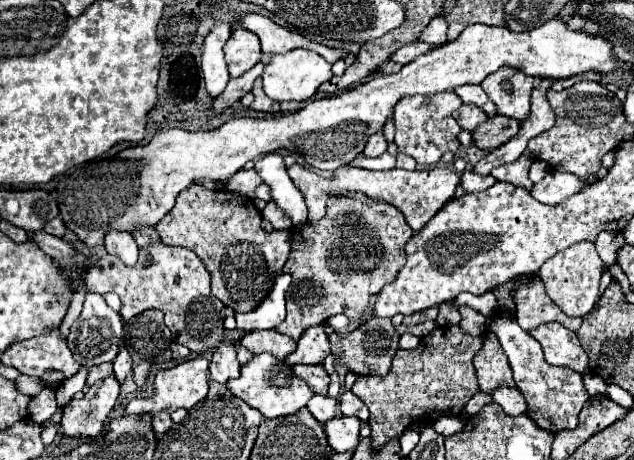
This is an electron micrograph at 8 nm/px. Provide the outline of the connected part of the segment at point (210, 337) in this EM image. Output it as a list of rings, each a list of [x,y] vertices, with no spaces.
[[[152,242],[140,250],[136,266],[124,266],[116,256],[102,256],[96,260],[96,266],[88,270],[86,280],[78,284],[86,292],[116,292],[122,300],[120,316],[124,320],[134,318],[136,314],[158,308],[166,316],[166,326],[172,332],[172,338],[190,348],[192,352],[206,352],[216,348],[224,340],[224,304],[210,296],[210,274],[200,262],[200,258],[188,248],[174,248],[162,242]]]

